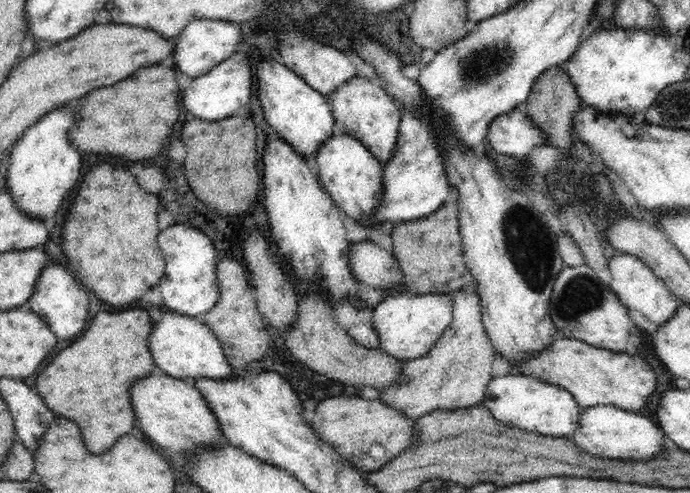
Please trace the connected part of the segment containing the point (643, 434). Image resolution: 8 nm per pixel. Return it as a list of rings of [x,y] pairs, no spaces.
[[[591,405],[582,409],[579,420],[568,436],[575,446],[608,460],[639,460],[657,455],[667,445],[666,436],[659,427],[643,414],[626,412],[610,405]]]

